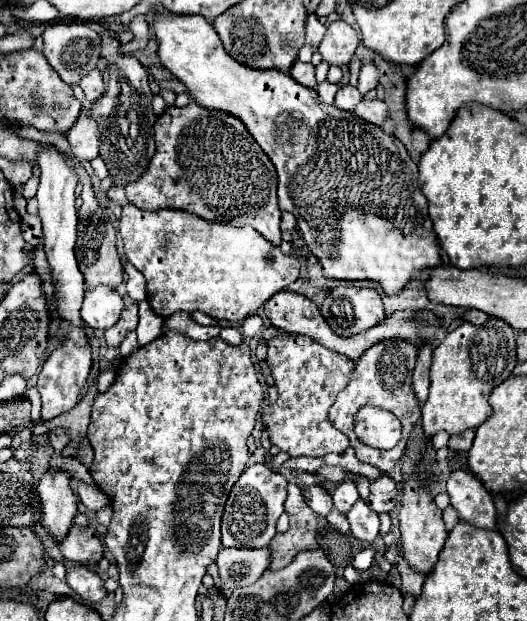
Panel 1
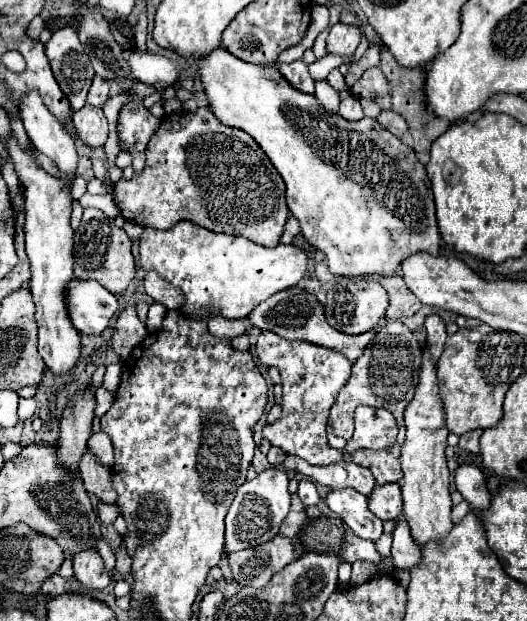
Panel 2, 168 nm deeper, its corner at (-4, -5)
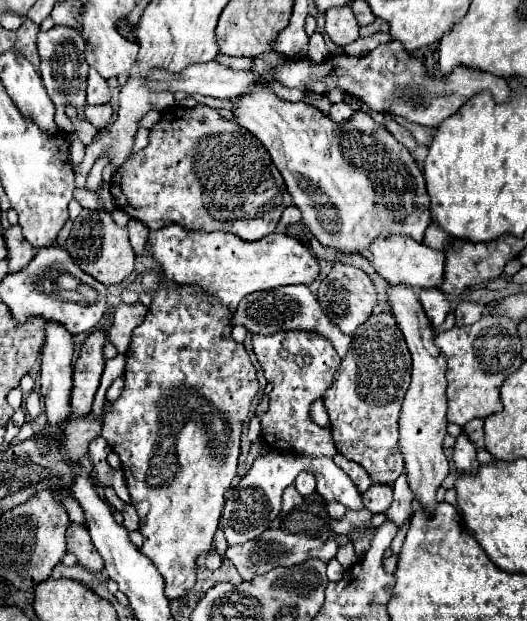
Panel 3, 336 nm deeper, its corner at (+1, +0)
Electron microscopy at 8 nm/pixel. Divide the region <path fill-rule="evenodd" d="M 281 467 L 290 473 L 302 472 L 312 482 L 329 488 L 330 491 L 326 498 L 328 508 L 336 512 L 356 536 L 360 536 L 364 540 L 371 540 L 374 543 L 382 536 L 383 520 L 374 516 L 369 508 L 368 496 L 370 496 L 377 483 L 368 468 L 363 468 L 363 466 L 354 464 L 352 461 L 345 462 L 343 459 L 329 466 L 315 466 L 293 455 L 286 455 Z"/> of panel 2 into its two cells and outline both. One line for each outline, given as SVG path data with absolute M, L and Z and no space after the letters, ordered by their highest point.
M286 455L281 467L288 472L302 472L309 480L331 490L352 488L363 496L370 496L375 485L374 475L368 468L343 459L329 466L310 465L300 457Z
M352 488L331 490L326 502L356 536L374 543L382 536L383 520L372 514L367 496Z

